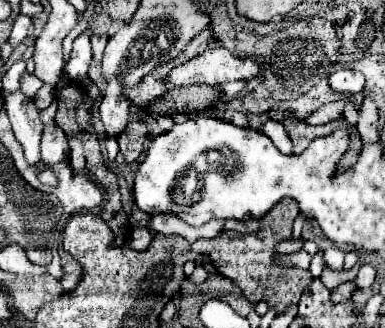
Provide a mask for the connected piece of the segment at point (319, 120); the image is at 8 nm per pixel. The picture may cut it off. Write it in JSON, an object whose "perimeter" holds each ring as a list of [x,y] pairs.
{"perimeter":[[[335,102],[335,104],[323,106],[321,110],[313,112],[313,114],[309,116],[309,120],[311,120],[313,124],[323,124],[323,122],[335,120],[335,118],[339,118],[339,116],[343,114],[343,106],[345,106],[345,102]]]}

